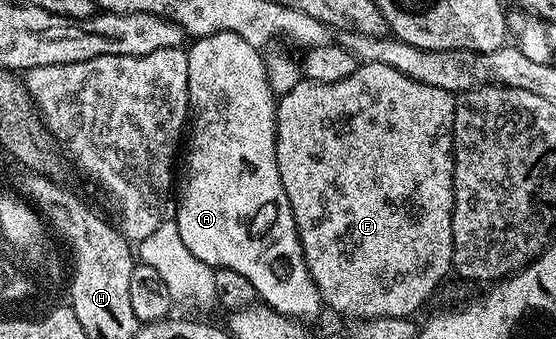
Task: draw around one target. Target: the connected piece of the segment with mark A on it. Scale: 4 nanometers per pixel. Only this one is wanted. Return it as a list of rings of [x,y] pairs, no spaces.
[[[221,32],[213,33],[210,36],[203,36],[196,38],[192,41],[193,45],[188,45],[187,51],[189,54],[189,61],[187,62],[187,86],[189,87],[189,119],[187,121],[187,143],[183,148],[183,160],[185,156],[185,165],[180,165],[179,168],[179,187],[175,192],[175,200],[177,196],[177,228],[175,224],[175,236],[178,241],[181,242],[182,246],[186,248],[187,252],[190,252],[199,260],[199,262],[207,263],[214,270],[218,268],[226,268],[227,270],[235,270],[238,274],[243,274],[243,277],[247,278],[249,282],[254,286],[256,295],[260,297],[264,303],[268,304],[270,308],[274,308],[279,314],[284,316],[292,316],[295,320],[302,322],[308,321],[307,318],[313,314],[313,304],[320,305],[322,303],[321,295],[319,290],[315,286],[315,282],[311,278],[311,274],[307,270],[307,262],[305,261],[305,255],[301,249],[301,239],[297,233],[297,227],[295,226],[295,218],[293,217],[293,211],[291,210],[291,202],[287,202],[287,194],[283,190],[283,182],[279,178],[279,166],[277,165],[277,155],[275,154],[275,142],[277,141],[277,110],[275,107],[275,94],[270,91],[269,83],[267,82],[267,76],[265,74],[265,64],[263,61],[262,53],[251,46],[250,43],[245,42],[243,38],[237,33]]]

